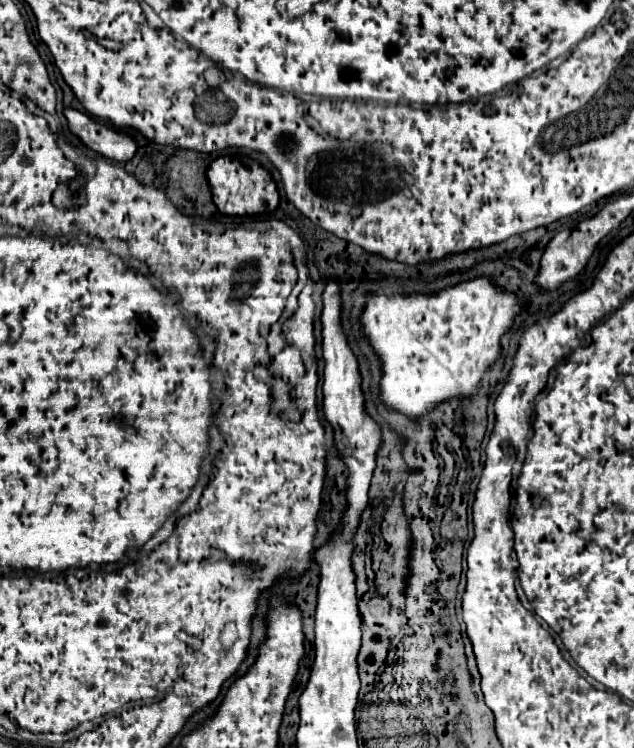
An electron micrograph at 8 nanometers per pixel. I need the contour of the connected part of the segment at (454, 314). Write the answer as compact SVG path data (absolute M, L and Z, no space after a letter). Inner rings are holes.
M476 277L456 287L448 287L438 295L368 295L362 323L370 337L370 345L382 359L380 389L386 407L416 419L450 397L472 395L480 383L480 375L498 359L498 341L504 331L510 329L514 315L518 313L516 295L506 293L506 289L494 285L488 277Z

